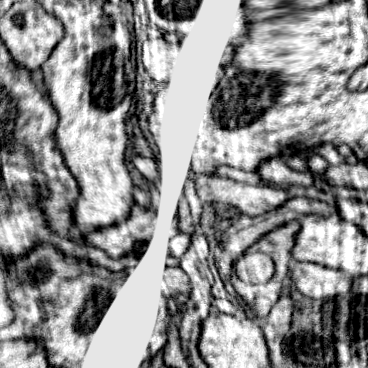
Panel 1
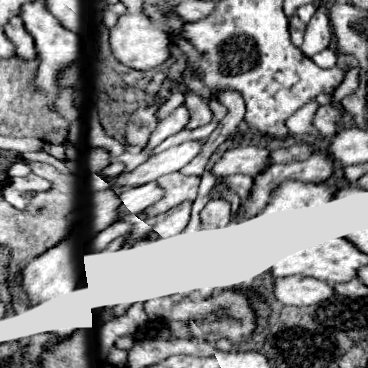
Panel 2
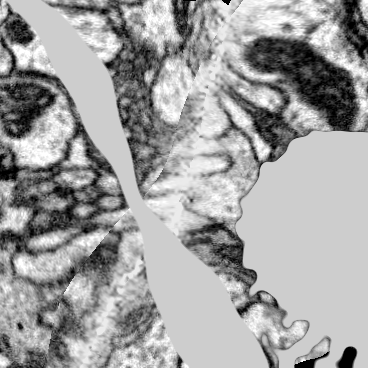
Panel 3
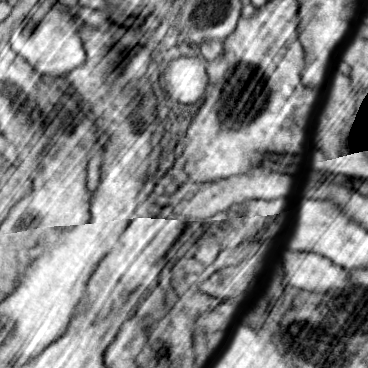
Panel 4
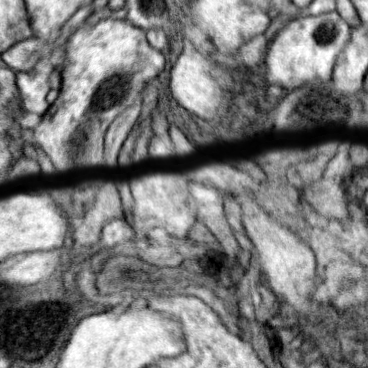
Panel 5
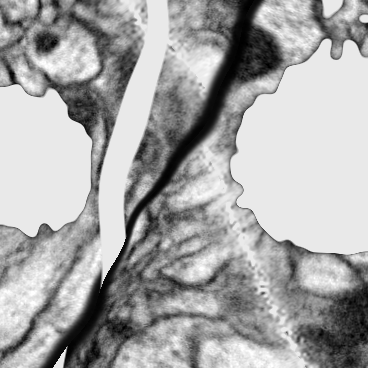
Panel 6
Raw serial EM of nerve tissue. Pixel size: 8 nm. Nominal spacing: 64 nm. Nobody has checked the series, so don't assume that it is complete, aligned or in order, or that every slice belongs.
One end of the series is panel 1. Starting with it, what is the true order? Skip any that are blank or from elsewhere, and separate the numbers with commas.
1, 4, 6, 2, 5, 3

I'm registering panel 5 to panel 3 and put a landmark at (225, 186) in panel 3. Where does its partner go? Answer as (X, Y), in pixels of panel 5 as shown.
(163, 188)

